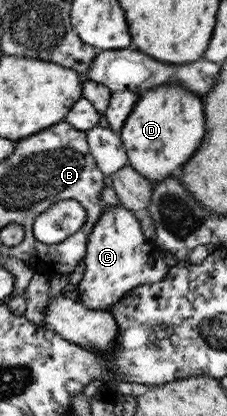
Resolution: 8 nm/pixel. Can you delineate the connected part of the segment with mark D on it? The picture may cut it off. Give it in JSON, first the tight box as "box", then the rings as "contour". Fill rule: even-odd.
{"box":[119,84,206,186],"contour":[[[162,84],[149,91],[142,90],[137,101],[119,135],[128,163],[156,186],[165,179],[179,176],[183,166],[201,145],[206,132],[204,102],[196,93],[179,84]]]}

